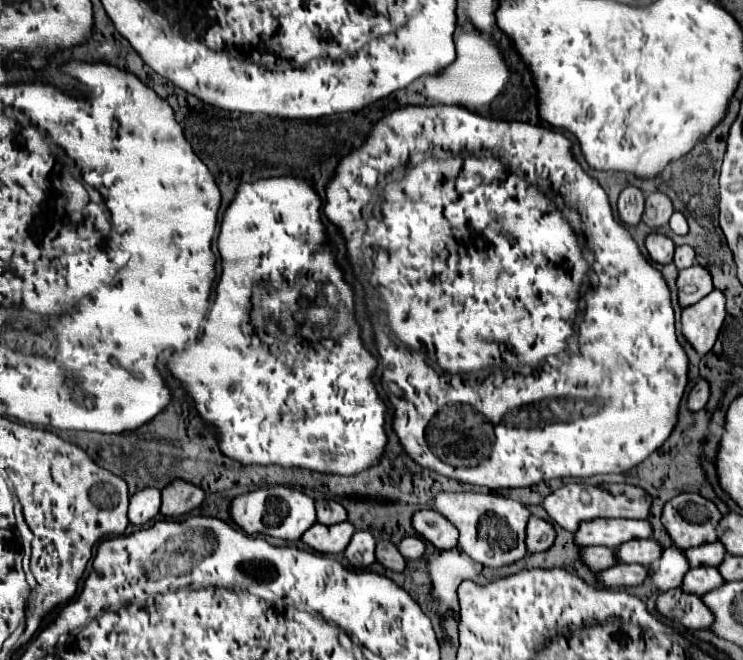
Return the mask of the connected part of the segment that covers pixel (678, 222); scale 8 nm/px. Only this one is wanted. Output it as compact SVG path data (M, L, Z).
M676 211L670 219L670 229L676 233L676 235L686 235L688 233L688 223L684 219L684 215L680 211Z

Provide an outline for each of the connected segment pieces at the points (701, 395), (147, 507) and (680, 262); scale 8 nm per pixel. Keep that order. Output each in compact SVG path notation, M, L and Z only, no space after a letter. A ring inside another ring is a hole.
M700 379L700 381L692 387L692 391L690 391L690 395L688 395L688 401L686 401L686 403L688 403L688 409L690 409L690 411L700 411L700 409L704 409L708 397L710 397L708 383L706 383L704 379Z
M142 489L130 497L128 519L134 525L144 525L156 519L160 513L160 491L158 489Z
M680 245L680 247L676 247L674 265L676 265L678 269L692 267L692 265L694 265L694 249L692 249L690 245Z

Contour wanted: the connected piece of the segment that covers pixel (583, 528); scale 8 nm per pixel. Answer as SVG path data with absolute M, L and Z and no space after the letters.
M592 519L582 521L574 533L574 543L578 547L586 545L604 545L610 549L620 547L630 539L648 539L652 529L648 521L636 519Z

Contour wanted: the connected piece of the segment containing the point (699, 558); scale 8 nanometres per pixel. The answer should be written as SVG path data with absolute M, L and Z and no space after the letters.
M706 543L702 547L690 547L684 551L686 559L690 559L690 567L718 567L718 563L722 563L726 549L722 547L722 543Z

